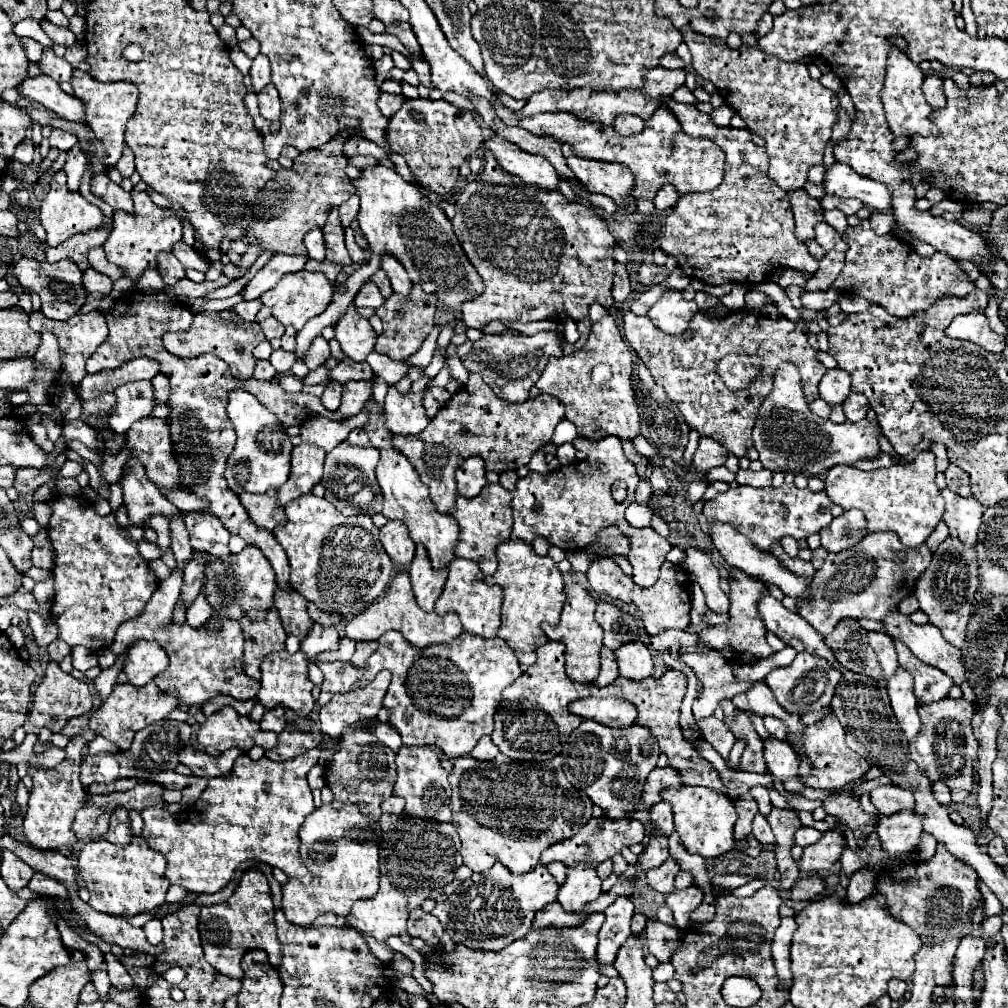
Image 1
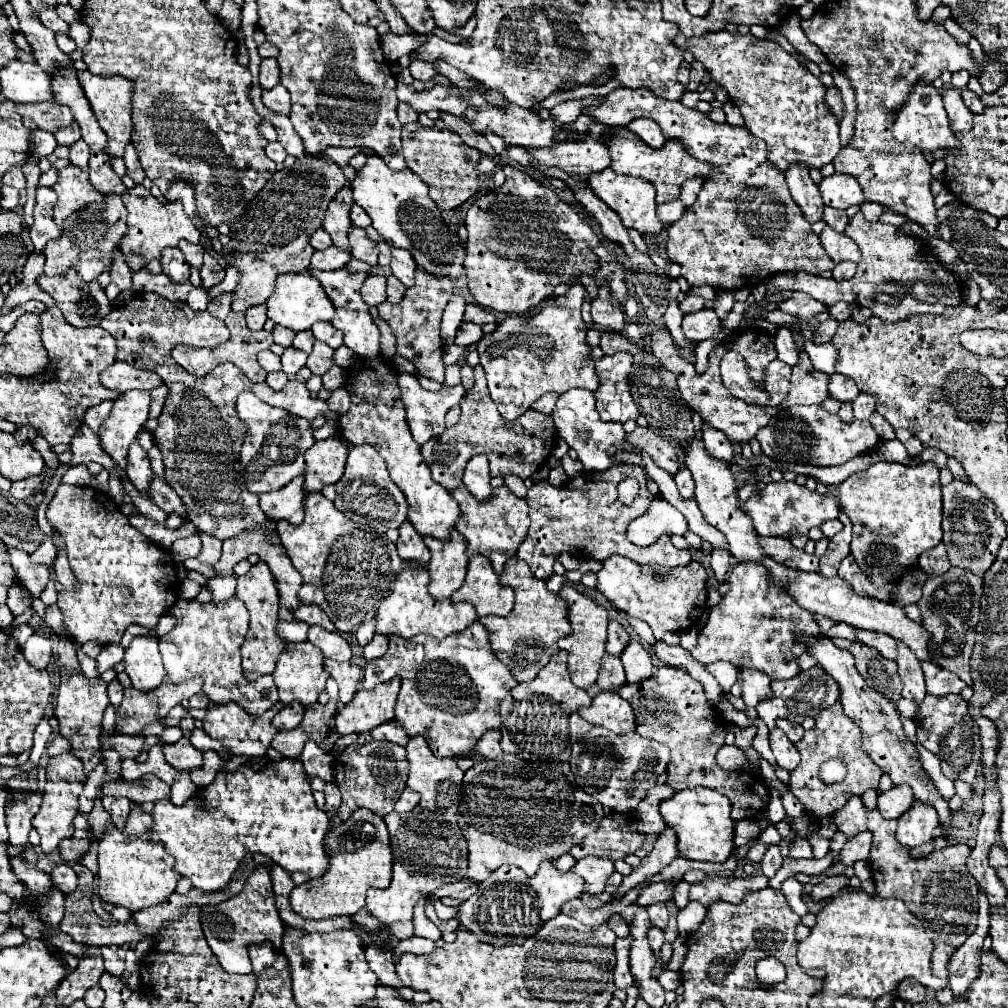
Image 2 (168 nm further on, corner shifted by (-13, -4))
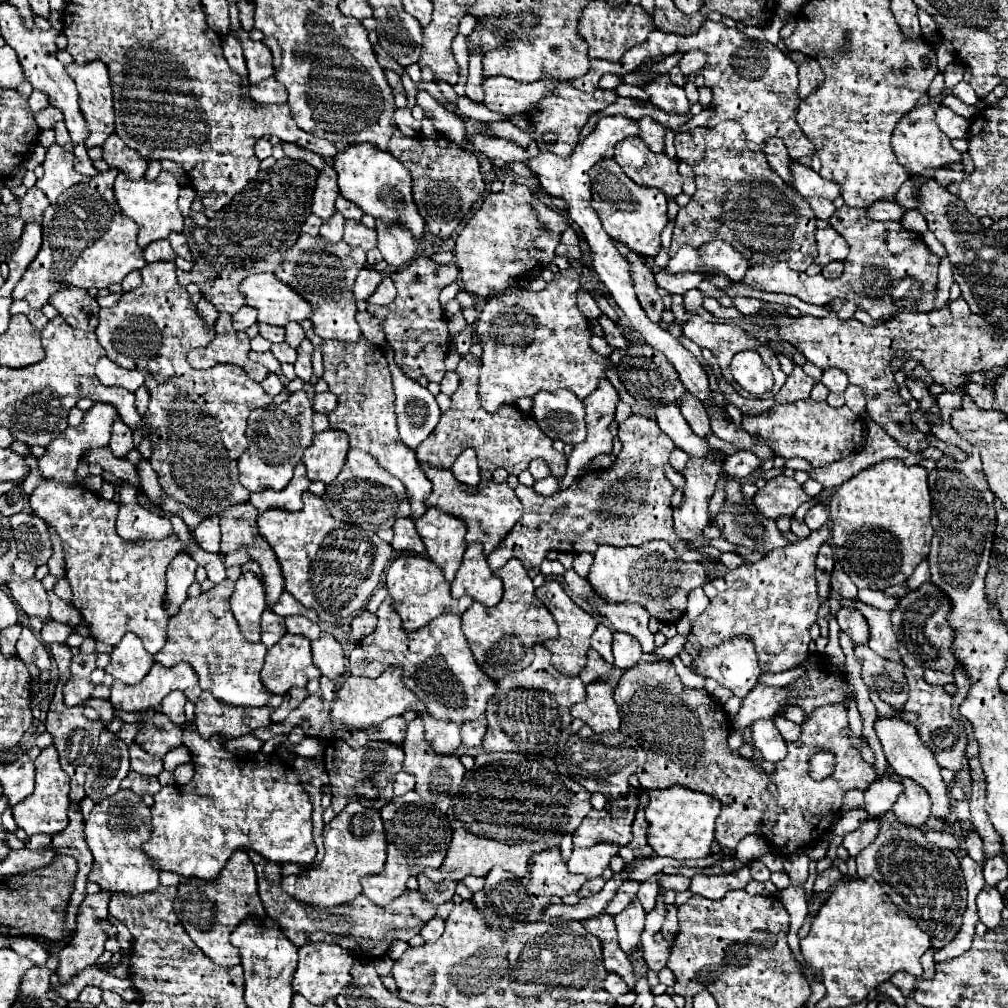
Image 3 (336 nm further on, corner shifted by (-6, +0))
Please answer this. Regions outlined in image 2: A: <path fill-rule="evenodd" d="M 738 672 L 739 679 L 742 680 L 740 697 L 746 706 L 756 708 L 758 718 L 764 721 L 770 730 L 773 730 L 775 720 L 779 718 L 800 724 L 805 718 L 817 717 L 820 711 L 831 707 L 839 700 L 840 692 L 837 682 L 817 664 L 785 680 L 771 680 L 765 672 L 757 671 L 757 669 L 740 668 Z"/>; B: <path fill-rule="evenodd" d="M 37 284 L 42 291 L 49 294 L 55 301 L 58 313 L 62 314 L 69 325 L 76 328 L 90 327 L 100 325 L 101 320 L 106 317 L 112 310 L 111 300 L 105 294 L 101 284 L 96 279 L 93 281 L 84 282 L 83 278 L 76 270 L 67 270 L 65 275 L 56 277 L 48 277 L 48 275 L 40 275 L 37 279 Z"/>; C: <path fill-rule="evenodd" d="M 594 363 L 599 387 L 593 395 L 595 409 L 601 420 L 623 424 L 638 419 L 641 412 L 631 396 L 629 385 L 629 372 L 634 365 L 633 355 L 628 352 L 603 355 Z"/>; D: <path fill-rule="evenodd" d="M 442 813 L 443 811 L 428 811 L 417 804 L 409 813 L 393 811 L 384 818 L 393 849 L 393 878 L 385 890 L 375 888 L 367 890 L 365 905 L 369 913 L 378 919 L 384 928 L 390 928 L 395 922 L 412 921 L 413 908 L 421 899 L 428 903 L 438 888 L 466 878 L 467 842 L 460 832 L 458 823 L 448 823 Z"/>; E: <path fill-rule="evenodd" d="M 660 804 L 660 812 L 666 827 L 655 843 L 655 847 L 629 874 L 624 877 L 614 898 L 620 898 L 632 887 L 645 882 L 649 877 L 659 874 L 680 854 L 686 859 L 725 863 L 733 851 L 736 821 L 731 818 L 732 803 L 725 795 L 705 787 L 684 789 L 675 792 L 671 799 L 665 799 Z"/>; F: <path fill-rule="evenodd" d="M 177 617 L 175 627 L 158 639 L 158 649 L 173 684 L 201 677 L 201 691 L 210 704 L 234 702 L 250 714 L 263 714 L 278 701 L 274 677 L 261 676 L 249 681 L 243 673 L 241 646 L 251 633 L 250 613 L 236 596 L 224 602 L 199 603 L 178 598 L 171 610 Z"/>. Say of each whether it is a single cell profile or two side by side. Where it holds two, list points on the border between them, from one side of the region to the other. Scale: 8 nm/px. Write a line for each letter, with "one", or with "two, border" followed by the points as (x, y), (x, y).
A: two, border (772, 680), (770, 683), (770, 697), (763, 699), (756, 707)
B: one
C: one
D: one
E: two, border (666, 826), (673, 830), (677, 840), (678, 853)
F: one

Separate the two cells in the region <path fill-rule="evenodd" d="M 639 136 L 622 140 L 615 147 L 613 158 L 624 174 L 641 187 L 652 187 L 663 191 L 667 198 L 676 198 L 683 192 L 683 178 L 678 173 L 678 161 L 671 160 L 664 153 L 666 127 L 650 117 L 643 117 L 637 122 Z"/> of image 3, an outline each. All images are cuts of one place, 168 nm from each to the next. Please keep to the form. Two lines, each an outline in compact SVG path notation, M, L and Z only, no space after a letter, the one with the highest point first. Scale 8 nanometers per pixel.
M643 117L637 122L639 125L639 137L653 151L662 153L665 148L666 127L650 117Z
M639 136L619 142L613 158L636 185L659 189L667 198L676 198L683 192L678 161L671 160L664 152L653 153Z

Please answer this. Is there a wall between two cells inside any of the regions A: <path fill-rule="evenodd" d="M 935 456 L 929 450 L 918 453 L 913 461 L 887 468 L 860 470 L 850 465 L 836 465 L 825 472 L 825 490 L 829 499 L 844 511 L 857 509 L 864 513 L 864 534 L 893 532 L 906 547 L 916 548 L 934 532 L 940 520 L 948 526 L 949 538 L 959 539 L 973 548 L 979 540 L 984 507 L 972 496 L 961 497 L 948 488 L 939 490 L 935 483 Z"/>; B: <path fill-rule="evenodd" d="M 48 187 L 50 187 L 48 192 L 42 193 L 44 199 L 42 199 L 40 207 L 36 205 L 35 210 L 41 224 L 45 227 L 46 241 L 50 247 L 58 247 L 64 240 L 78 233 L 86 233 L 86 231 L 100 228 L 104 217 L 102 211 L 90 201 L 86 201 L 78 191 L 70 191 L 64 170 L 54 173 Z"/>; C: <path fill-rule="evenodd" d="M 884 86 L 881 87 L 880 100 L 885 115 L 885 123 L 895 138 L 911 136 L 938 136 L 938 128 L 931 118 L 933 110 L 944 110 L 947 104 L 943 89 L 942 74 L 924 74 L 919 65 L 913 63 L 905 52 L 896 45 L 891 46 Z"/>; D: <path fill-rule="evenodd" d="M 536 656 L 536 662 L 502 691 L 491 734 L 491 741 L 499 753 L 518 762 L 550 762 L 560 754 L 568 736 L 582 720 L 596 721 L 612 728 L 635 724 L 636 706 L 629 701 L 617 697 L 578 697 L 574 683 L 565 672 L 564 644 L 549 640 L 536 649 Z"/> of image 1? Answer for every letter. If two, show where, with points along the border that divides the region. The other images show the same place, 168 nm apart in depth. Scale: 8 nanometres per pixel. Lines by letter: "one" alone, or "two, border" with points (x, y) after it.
A: two, border (941, 490), (941, 497), (944, 501), (941, 519)
B: one
C: two, border (926, 75), (923, 78), (921, 89), (926, 102), (933, 109)
D: two, border (578, 697), (568, 708), (582, 719)

